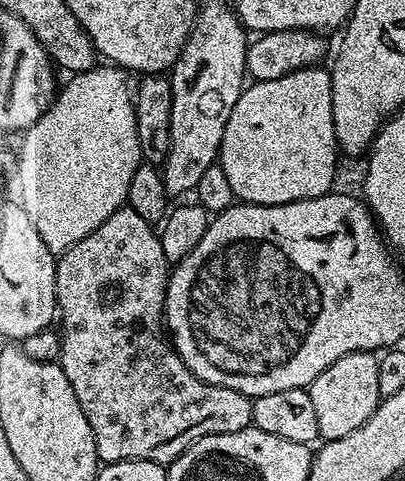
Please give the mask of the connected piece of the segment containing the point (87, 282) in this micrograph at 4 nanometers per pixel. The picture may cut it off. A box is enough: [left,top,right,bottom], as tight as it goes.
[55,208,252,464]

